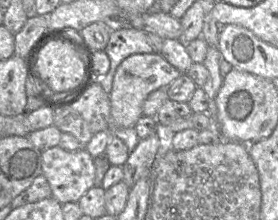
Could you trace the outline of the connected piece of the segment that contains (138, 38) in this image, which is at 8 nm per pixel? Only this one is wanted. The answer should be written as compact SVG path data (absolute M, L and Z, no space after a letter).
M135 28L111 31L105 52L109 58L110 67L104 77L99 78L98 81L107 94L112 90L116 69L124 59L134 54L155 53L148 43L147 33Z

